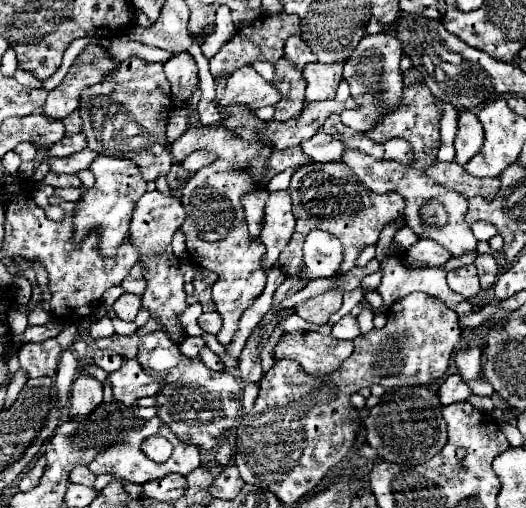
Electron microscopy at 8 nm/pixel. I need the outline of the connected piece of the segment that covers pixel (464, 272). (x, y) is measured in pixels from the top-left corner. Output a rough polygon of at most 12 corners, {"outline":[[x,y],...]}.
{"outline":[[464,265],[446,275],[448,287],[466,299],[478,295],[476,267]]}

